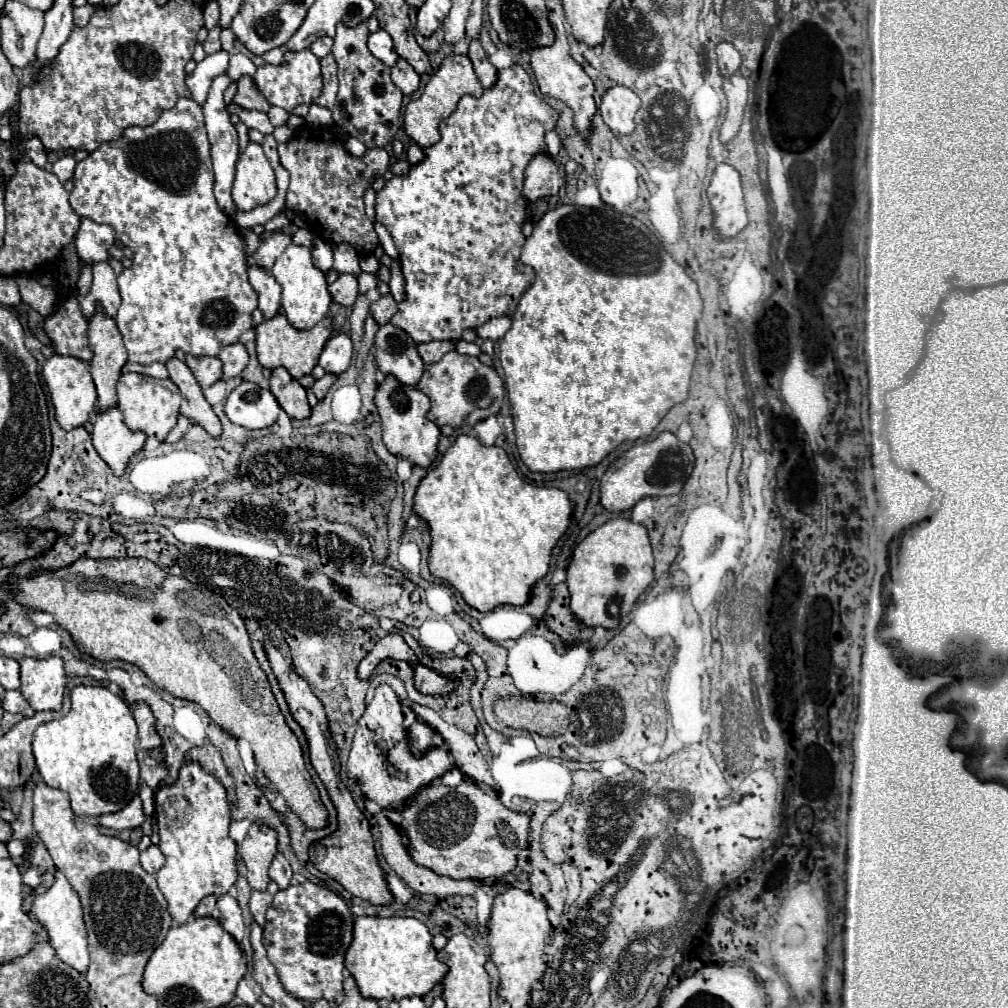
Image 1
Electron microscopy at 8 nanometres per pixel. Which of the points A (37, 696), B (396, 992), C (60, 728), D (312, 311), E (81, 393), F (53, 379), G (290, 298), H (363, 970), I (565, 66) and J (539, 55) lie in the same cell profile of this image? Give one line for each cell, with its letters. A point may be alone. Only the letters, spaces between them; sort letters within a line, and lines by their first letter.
A
B H
C
D G
E F
I J

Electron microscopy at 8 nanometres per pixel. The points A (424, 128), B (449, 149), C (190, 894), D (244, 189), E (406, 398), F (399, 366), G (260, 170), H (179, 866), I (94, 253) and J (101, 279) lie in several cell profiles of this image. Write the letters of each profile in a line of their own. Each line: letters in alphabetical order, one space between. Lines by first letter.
A
B
C H
D G
E
F
I
J

